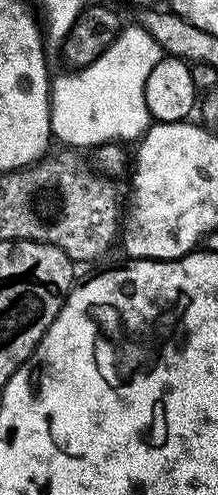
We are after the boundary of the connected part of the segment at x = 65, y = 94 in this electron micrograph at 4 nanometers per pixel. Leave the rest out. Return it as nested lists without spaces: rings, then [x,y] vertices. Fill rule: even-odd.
[[[151,43],[149,47],[150,52],[109,50],[86,68],[63,71],[63,76],[55,75],[50,85],[51,133],[55,137],[62,136],[66,144],[101,146],[121,140],[137,141],[152,123],[144,98],[146,79],[150,68],[164,58],[159,44]]]

